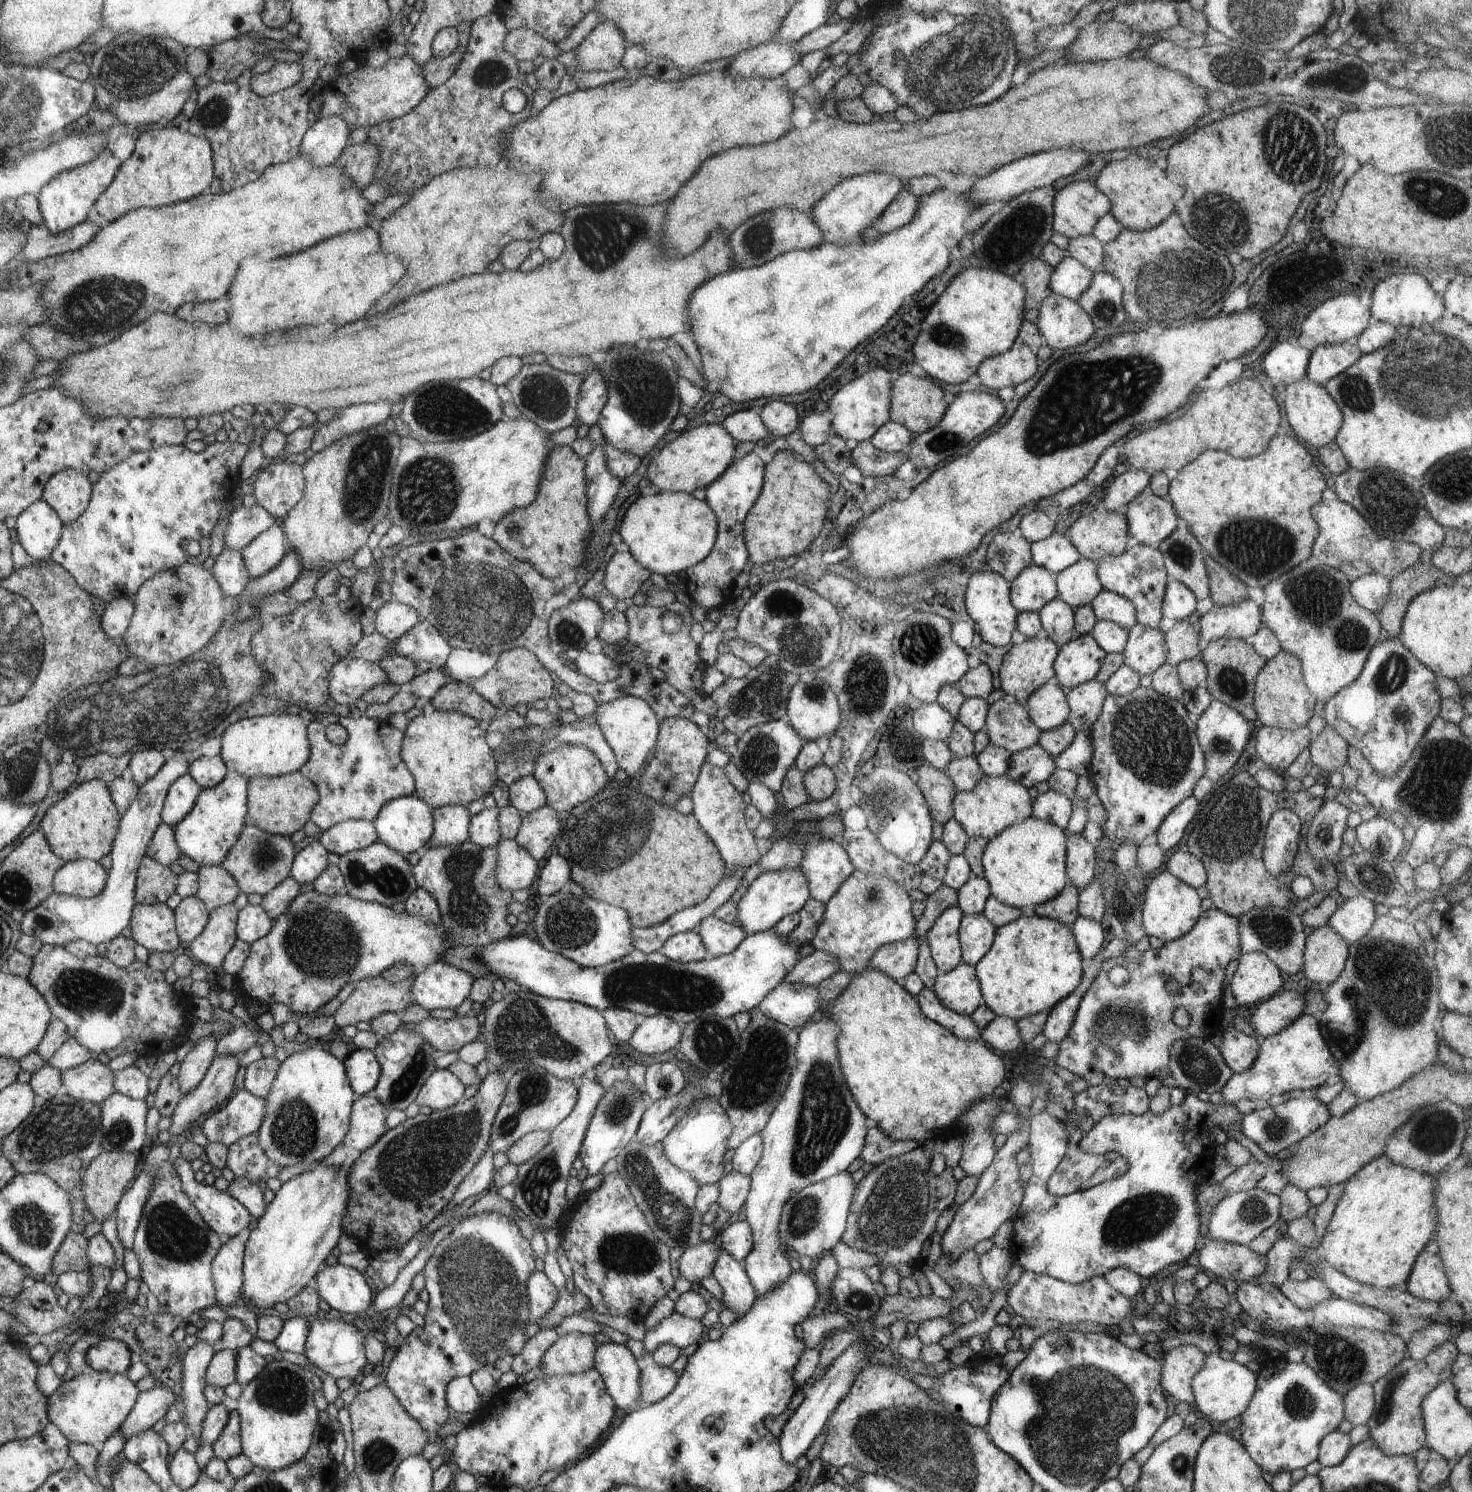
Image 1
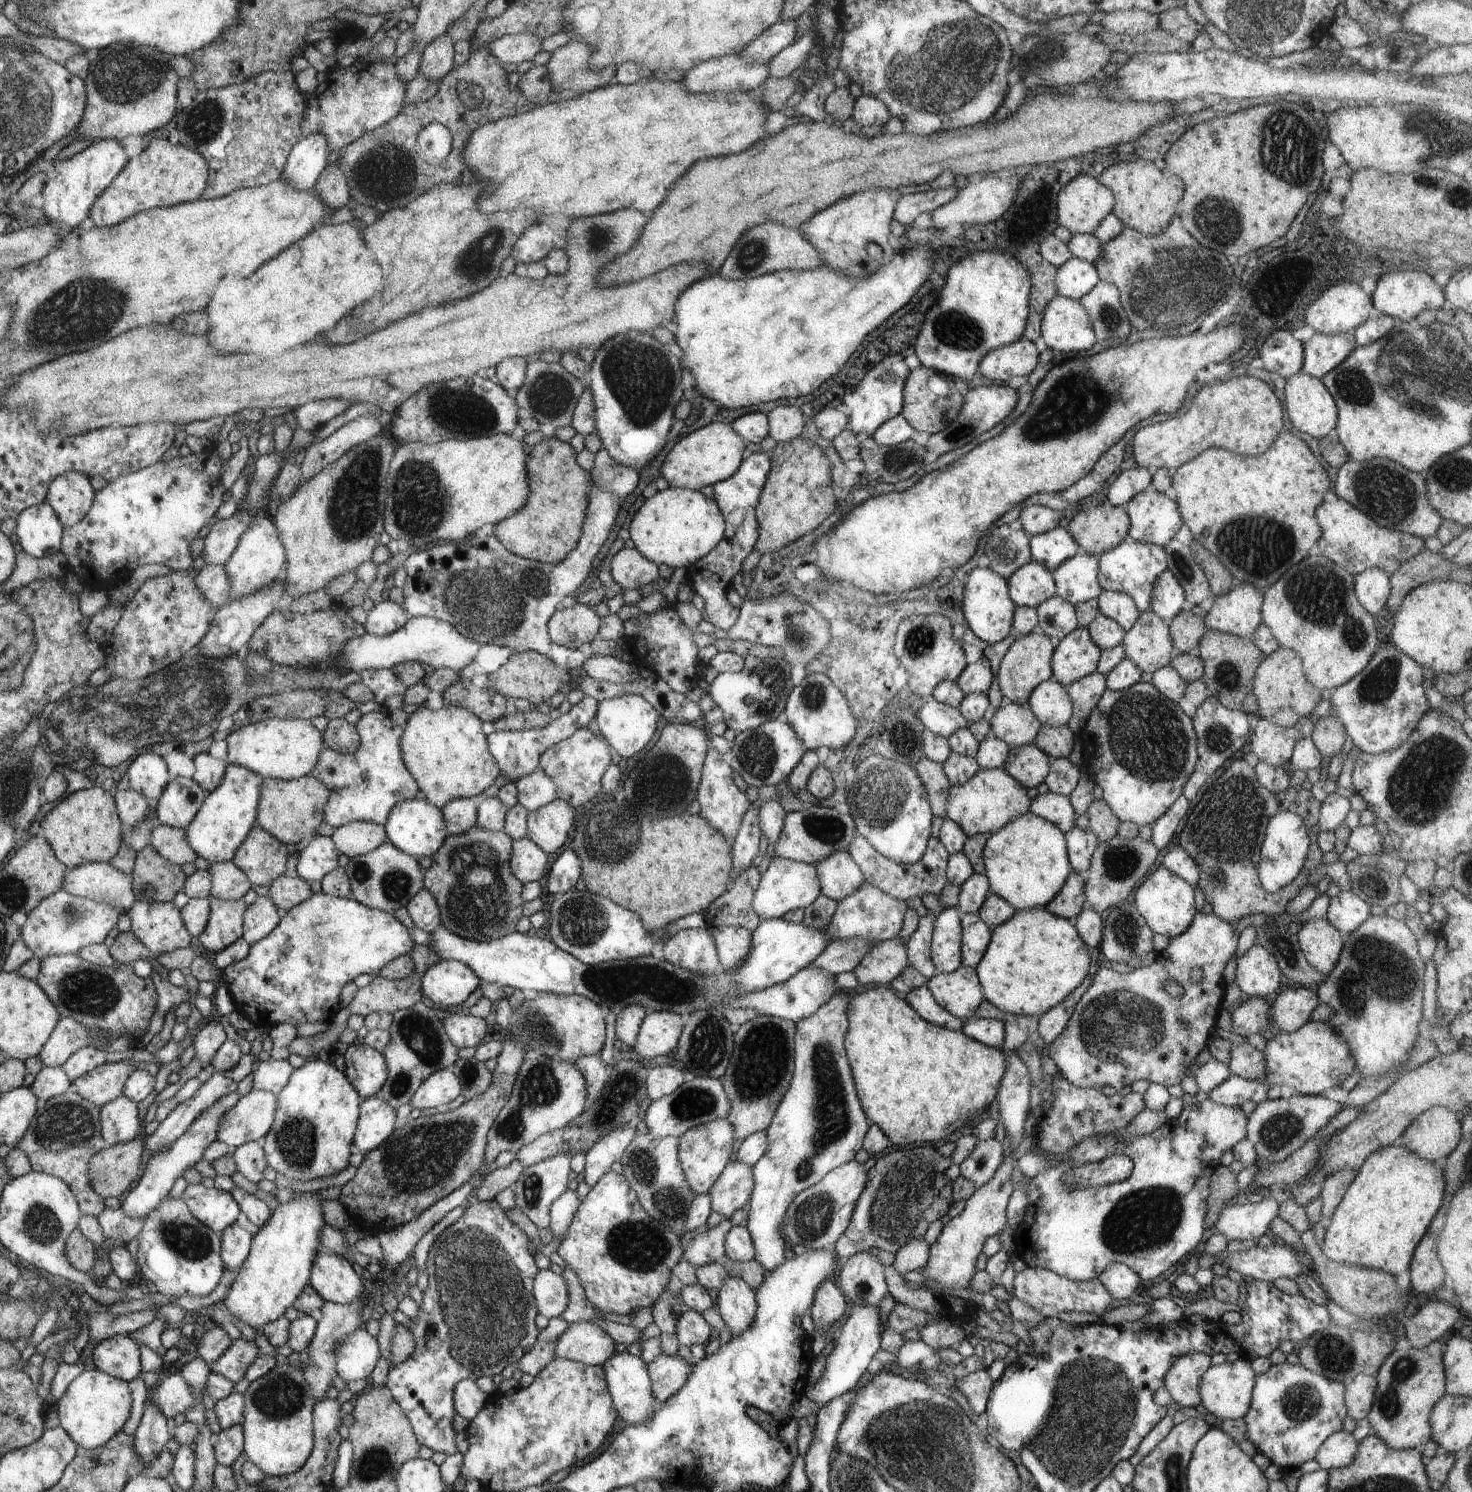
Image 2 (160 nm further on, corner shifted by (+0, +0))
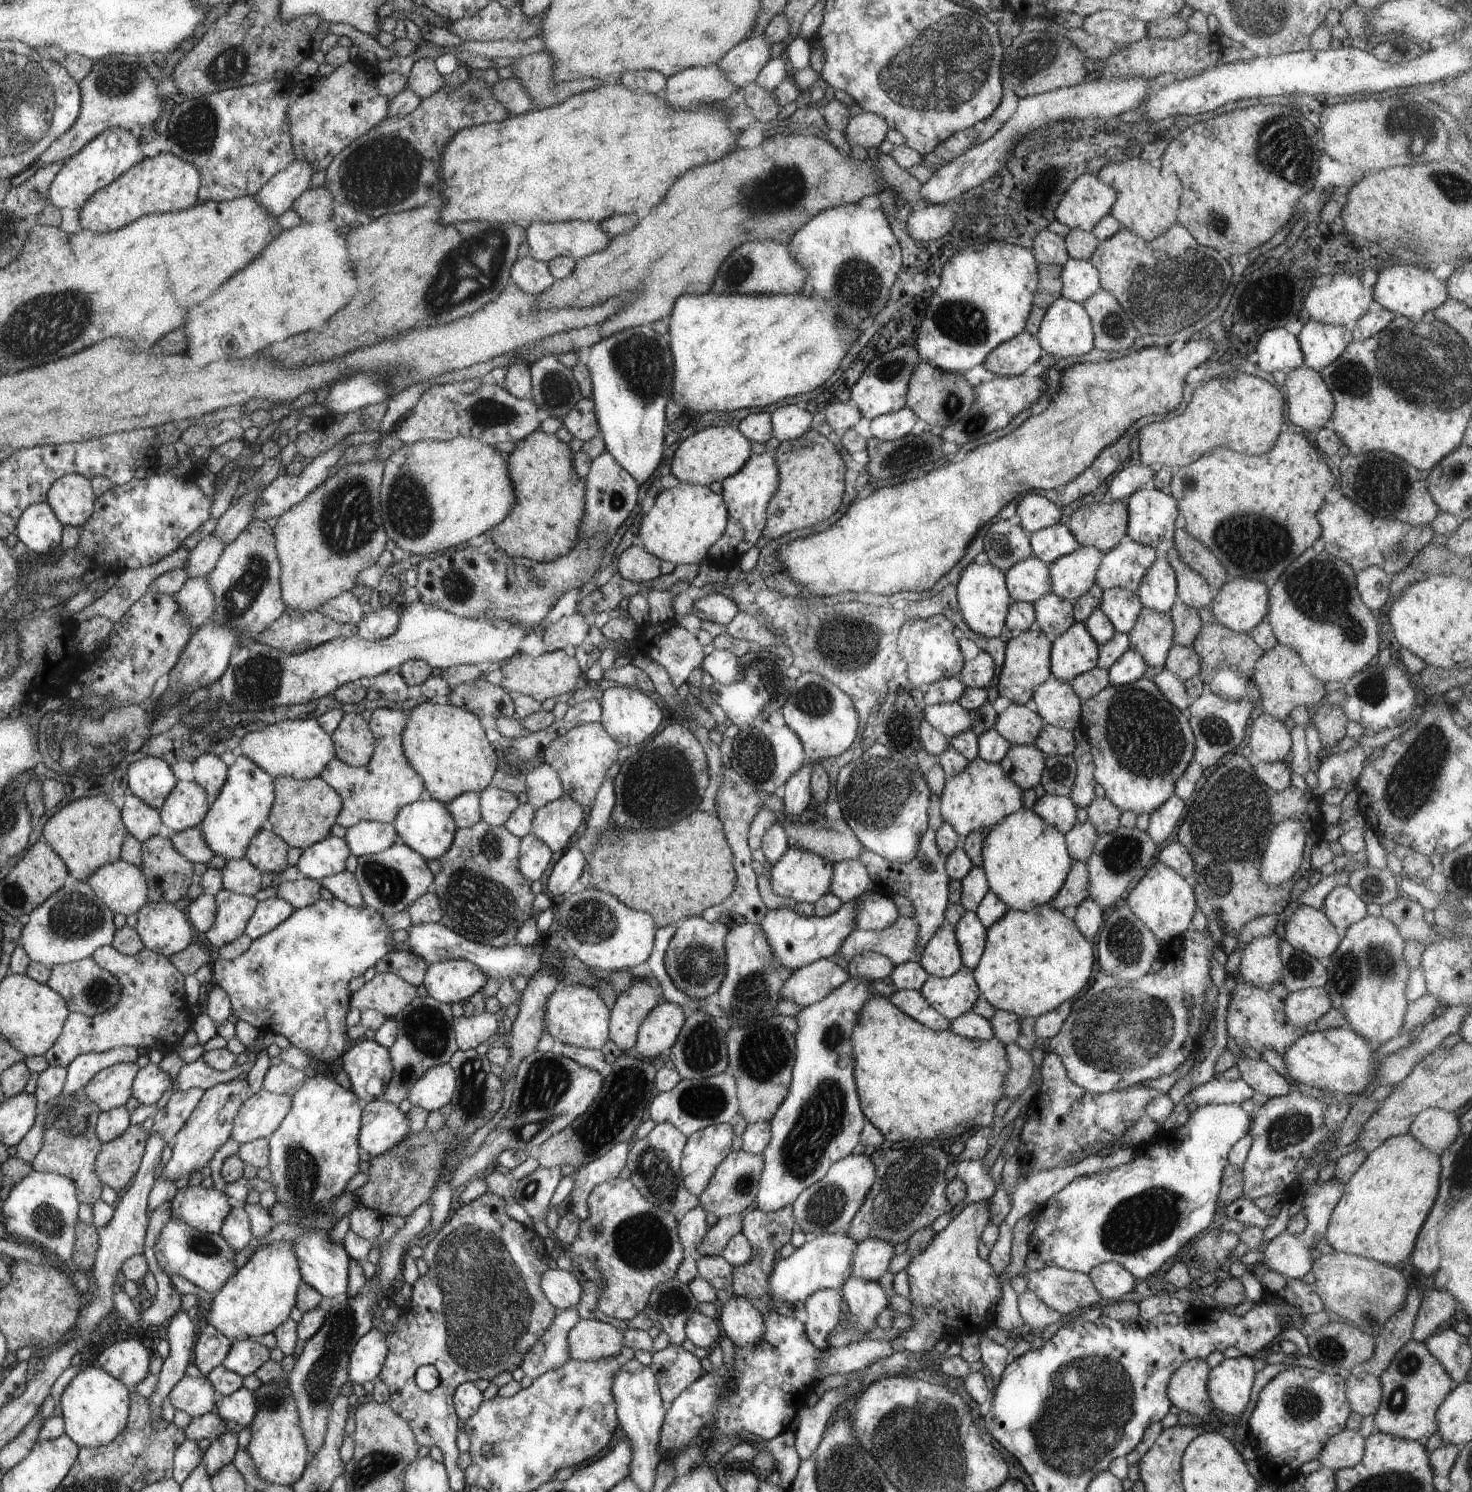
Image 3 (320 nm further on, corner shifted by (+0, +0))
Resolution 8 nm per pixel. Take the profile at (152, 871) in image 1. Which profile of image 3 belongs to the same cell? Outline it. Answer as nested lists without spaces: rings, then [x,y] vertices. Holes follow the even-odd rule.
[[[165,835],[150,837],[148,841],[142,843],[142,848],[143,861],[140,867],[144,871],[145,877],[149,879],[149,901],[178,904],[180,898],[184,900],[184,896],[192,884],[192,874],[194,874],[194,866],[190,864],[189,859]]]

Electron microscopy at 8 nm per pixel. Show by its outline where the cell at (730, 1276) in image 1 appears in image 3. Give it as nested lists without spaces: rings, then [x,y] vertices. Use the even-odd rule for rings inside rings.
[[[732,1294],[726,1304],[718,1307],[717,1321],[731,1343],[738,1349],[754,1347],[765,1333],[765,1320],[751,1300]]]

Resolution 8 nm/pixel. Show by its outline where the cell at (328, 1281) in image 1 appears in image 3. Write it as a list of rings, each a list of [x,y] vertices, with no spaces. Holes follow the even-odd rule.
[[[322,1076],[308,1078],[305,1085],[292,1096],[292,1109],[281,1125],[271,1134],[269,1140],[269,1164],[271,1172],[269,1183],[278,1190],[277,1202],[284,1206],[301,1210],[298,1220],[291,1223],[303,1226],[303,1232],[294,1242],[296,1256],[300,1259],[301,1275],[306,1284],[317,1290],[324,1298],[342,1298],[349,1290],[349,1253],[342,1243],[338,1244],[330,1238],[331,1228],[335,1220],[326,1213],[329,1201],[340,1196],[346,1190],[350,1178],[354,1178],[360,1170],[360,1148],[358,1148],[360,1130],[360,1110],[357,1094],[344,1088],[334,1080],[326,1080]]]

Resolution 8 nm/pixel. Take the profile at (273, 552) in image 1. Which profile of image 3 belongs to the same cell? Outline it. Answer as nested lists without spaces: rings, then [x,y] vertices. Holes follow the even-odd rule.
[[[263,520],[252,522],[232,544],[224,547],[218,562],[206,575],[215,596],[215,609],[211,620],[217,625],[239,633],[242,645],[256,642],[274,621],[282,616],[284,603],[280,556],[277,554],[276,535],[272,523]]]

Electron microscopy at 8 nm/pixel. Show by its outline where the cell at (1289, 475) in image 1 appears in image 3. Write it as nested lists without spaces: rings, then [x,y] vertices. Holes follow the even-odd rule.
[[[1286,429],[1266,454],[1252,456],[1222,447],[1208,450],[1197,461],[1181,466],[1169,484],[1170,494],[1186,520],[1187,525],[1183,528],[1214,553],[1230,576],[1250,580],[1258,580],[1258,576],[1280,576],[1280,570],[1286,570],[1304,548],[1310,548],[1321,536],[1316,513],[1325,502],[1324,494],[1336,484],[1321,453],[1302,433]]]

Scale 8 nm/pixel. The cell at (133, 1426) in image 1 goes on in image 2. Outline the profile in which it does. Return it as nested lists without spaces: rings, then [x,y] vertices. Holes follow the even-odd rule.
[[[178,1373],[168,1375],[155,1389],[151,1399],[167,1418],[174,1418],[176,1414],[186,1414],[196,1404],[197,1395],[193,1387]]]

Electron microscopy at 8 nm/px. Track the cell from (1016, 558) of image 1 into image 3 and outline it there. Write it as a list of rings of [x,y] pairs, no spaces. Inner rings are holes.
[[[1009,519],[1001,520],[988,528],[984,548],[989,562],[1005,573],[1011,566],[1033,556],[1029,533]]]

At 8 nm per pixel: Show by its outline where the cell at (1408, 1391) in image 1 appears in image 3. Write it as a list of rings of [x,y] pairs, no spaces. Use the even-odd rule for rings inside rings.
[[[1410,1339],[1393,1356],[1390,1366],[1379,1376],[1383,1386],[1381,1405],[1374,1414],[1378,1431],[1395,1437],[1426,1444],[1439,1429],[1436,1420],[1438,1407],[1447,1394],[1455,1389],[1456,1382],[1434,1358],[1423,1342]]]

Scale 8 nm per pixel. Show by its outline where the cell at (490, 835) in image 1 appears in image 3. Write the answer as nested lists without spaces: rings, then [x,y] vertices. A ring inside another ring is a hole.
[[[490,787],[481,792],[482,820],[490,825],[504,825],[514,810],[519,798],[513,792]]]

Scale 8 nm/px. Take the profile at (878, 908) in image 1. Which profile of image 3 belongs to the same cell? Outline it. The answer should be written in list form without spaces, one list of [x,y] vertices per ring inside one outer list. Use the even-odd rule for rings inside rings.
[[[866,892],[865,897],[857,900],[856,922],[858,929],[879,931],[894,924],[899,917],[891,896],[881,892]]]

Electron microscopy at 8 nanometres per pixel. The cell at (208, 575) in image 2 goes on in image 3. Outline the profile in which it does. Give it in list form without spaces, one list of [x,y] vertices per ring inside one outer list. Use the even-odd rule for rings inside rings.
[[[207,576],[188,578],[173,597],[180,603],[181,610],[189,616],[189,622],[195,631],[211,620],[215,609],[215,596]]]

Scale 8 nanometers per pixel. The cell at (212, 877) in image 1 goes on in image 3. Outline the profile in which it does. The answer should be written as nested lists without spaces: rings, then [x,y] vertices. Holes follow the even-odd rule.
[[[246,858],[230,859],[221,871],[224,889],[254,896],[262,888],[262,872]]]

